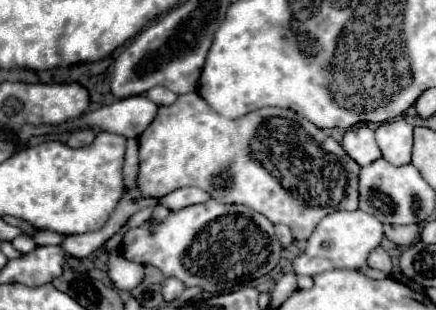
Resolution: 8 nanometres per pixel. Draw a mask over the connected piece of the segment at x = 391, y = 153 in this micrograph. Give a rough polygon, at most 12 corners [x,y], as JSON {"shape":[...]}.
{"shape":[[383,123],[377,145],[393,167],[411,163],[413,125]]}

